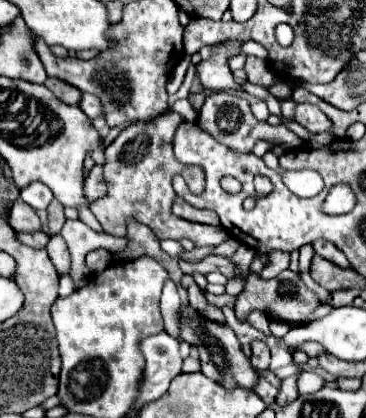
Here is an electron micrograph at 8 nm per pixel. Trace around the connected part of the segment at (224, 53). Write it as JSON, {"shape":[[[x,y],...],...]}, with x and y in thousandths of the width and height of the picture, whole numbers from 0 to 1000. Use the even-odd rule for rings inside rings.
{"shape":[[[650,100],[590,105],[579,120],[579,139],[536,153],[536,177],[541,177],[557,211],[585,215],[585,220],[645,211],[639,182],[623,163],[623,139],[645,129],[645,110],[650,110]]]}

